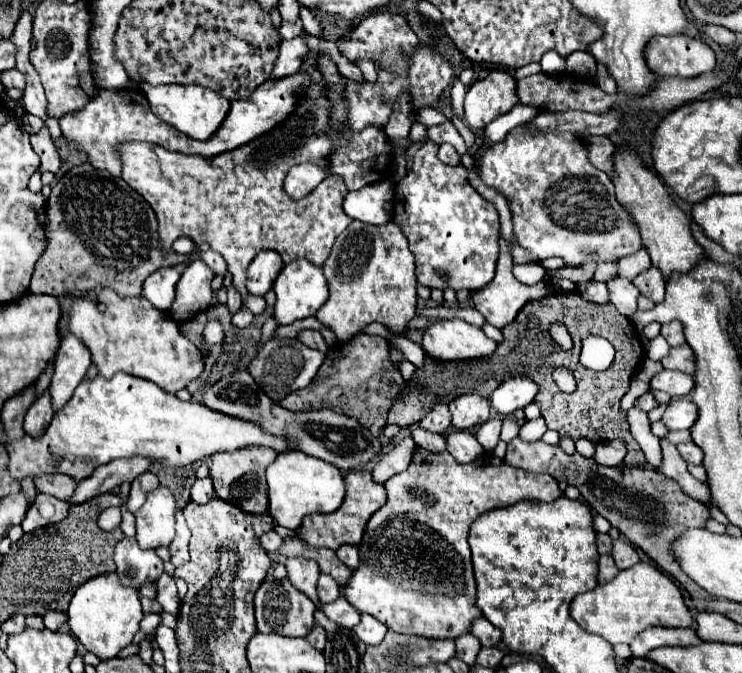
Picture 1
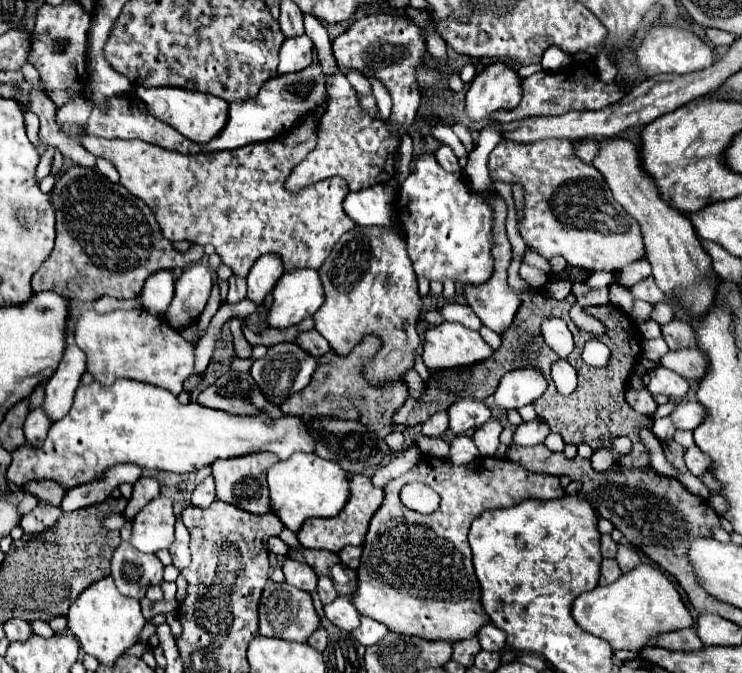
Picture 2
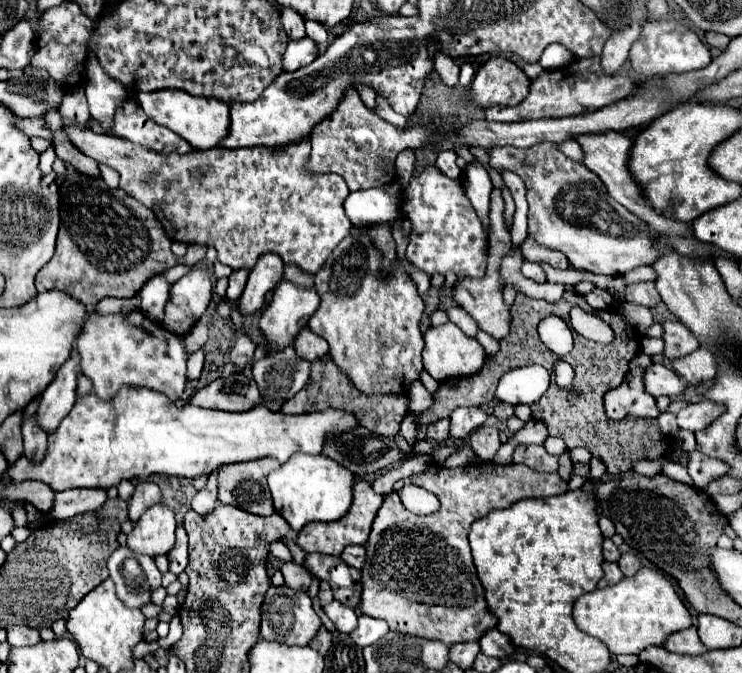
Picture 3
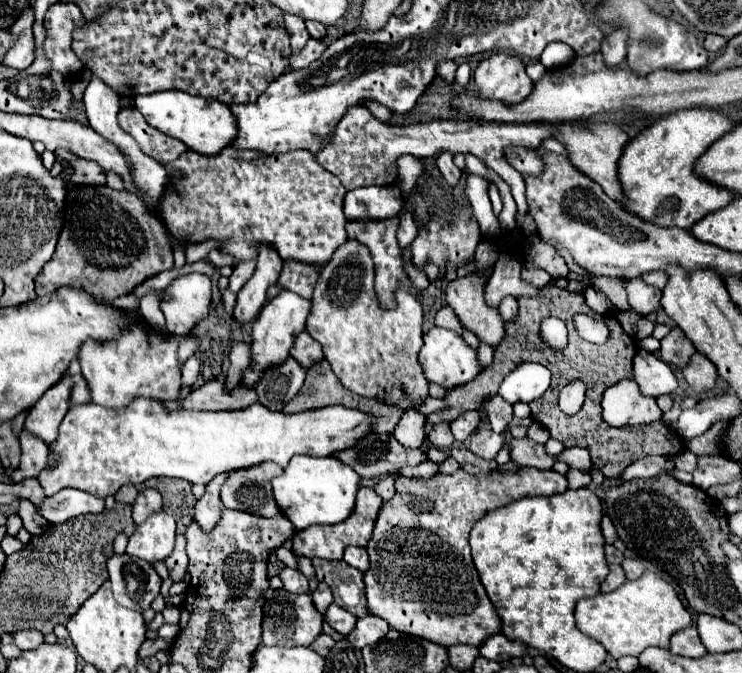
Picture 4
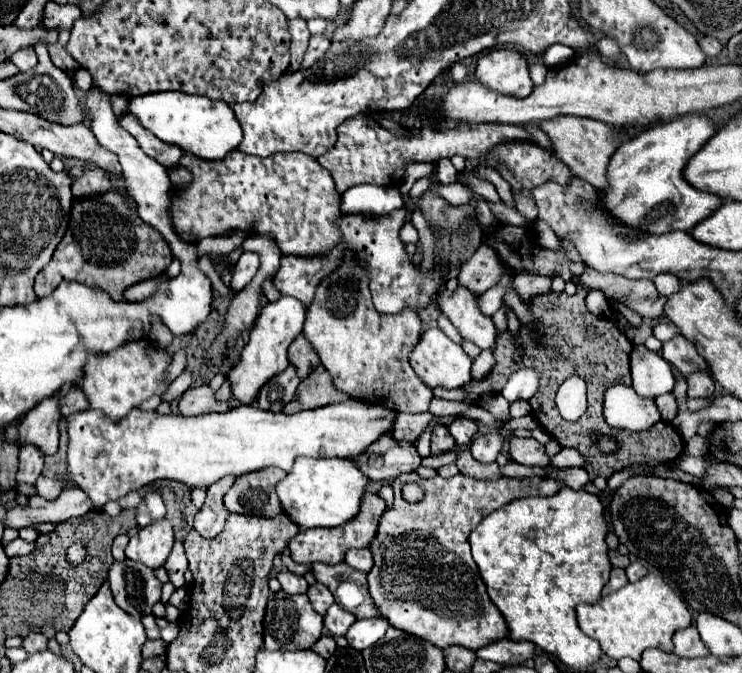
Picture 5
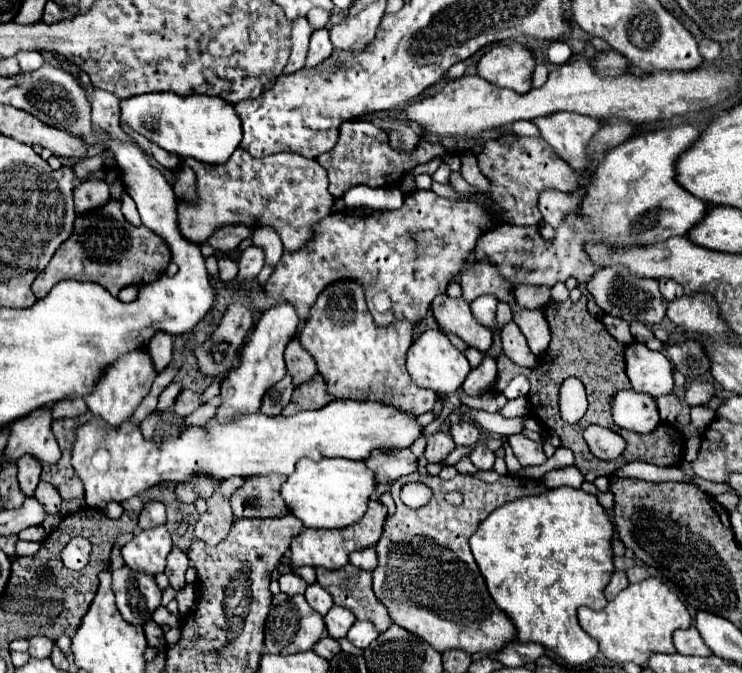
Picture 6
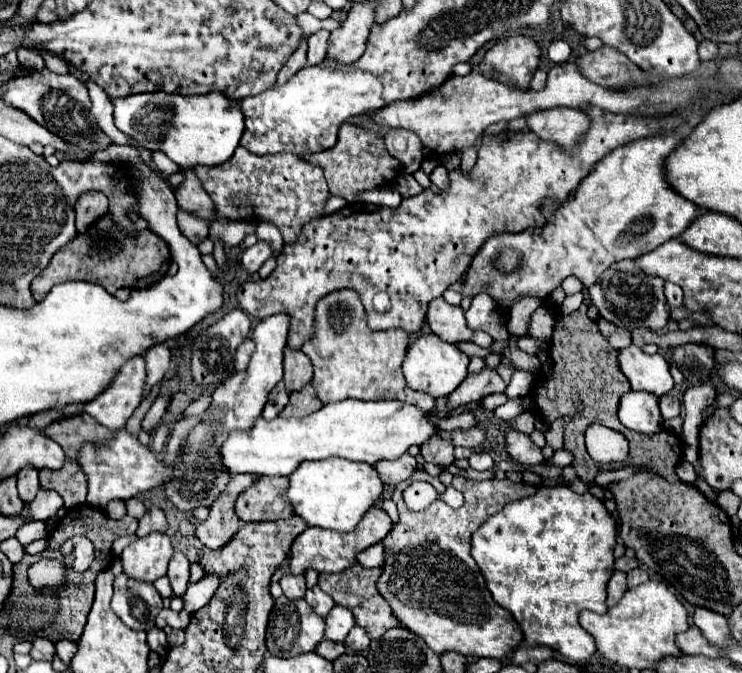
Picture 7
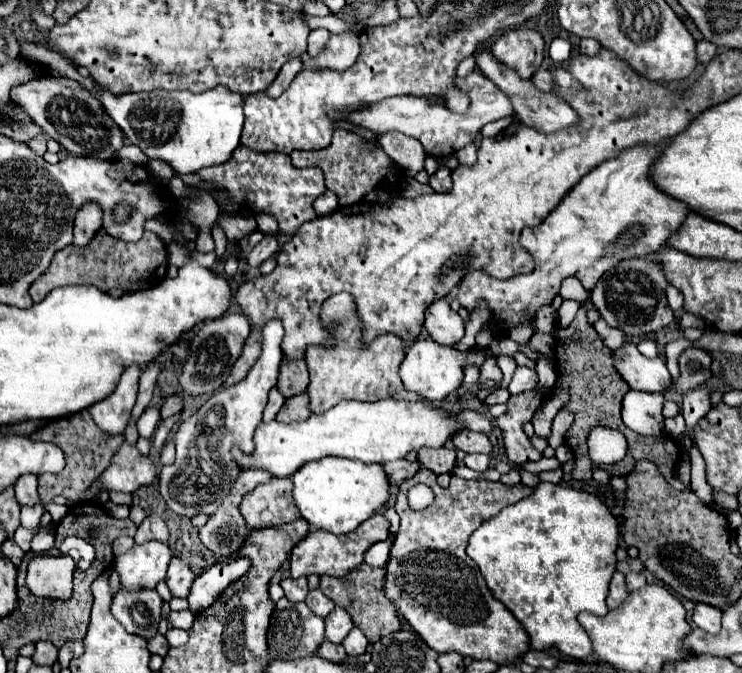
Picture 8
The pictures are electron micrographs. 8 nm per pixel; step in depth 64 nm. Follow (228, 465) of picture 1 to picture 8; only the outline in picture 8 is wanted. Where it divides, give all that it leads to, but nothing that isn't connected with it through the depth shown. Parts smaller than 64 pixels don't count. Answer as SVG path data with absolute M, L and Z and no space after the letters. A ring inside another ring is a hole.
M272 478L270 482L256 486L250 494L242 498L240 514L244 516L248 528L292 522L300 516L292 500L292 480Z

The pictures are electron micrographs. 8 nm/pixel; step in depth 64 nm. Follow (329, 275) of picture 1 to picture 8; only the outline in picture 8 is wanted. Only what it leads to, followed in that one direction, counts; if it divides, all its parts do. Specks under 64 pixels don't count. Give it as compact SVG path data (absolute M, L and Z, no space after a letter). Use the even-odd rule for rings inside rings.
M342 292L330 296L320 310L320 322L330 334L330 346L308 346L306 362L310 370L310 406L314 414L320 414L342 400L410 400L422 402L424 398L416 392L404 388L400 380L400 364L404 360L404 342L394 334L376 336L370 344L362 342L362 320L358 318L358 310L354 304L354 296Z

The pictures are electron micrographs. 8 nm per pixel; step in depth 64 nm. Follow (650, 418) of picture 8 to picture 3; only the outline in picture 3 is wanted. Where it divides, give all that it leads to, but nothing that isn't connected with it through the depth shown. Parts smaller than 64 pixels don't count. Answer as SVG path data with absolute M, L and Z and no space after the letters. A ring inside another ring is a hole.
M644 353L630 362L630 370L622 386L606 394L606 414L609 418L622 420L628 414L640 418L658 418L660 410L656 408L656 400L644 390L643 382L643 372L652 364L652 358Z

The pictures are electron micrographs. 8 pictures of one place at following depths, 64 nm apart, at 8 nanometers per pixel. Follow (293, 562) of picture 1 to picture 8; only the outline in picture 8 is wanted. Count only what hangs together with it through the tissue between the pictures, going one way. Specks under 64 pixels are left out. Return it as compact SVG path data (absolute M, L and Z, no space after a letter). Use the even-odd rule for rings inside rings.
M304 576L298 578L298 580L294 580L294 578L284 578L284 580L280 582L280 586L282 586L286 598L292 600L292 602L300 602L300 600L304 600L306 594L308 594L308 586L306 586L306 578L304 578Z

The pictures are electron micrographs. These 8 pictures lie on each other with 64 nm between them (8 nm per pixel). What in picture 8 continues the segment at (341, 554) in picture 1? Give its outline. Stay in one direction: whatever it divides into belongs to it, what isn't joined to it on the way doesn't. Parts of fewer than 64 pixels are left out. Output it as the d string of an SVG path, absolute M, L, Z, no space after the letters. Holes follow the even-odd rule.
M390 540L376 542L374 546L370 546L370 548L366 550L364 562L366 562L368 566L386 566L388 552L390 552Z

